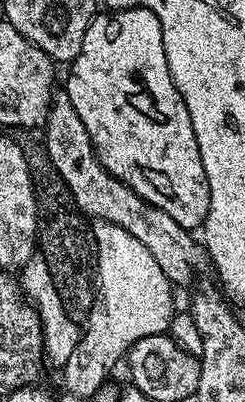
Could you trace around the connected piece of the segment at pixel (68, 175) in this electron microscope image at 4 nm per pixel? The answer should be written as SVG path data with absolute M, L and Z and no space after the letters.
M64 90L54 93L50 102L50 112L44 125L44 143L48 158L68 186L76 206L87 217L95 221L107 220L120 226L140 246L144 246L147 256L156 258L156 266L164 270L171 285L186 284L202 267L207 267L208 257L205 247L194 241L195 233L189 228L180 226L172 214L164 214L160 206L152 206L140 194L136 194L124 182L115 178L98 160L98 151L94 149L88 130L84 130L84 122L80 122L80 114L76 114L76 106L68 98Z

